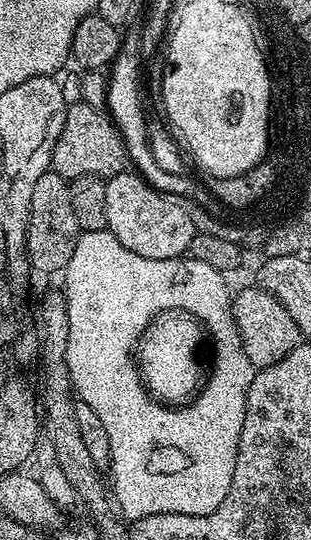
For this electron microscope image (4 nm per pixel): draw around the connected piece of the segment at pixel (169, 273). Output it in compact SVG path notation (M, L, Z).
M108 229L97 232L85 230L80 233L77 248L73 248L73 260L69 260L65 277L67 279L64 280L61 290L67 299L67 311L69 312L69 340L67 341L69 376L78 401L89 404L89 408L93 408L93 412L97 412L97 417L100 418L101 424L105 424L105 432L109 435L109 456L111 457L109 486L113 491L113 502L118 513L127 520L154 514L184 514L185 516L212 514L221 504L221 500L225 500L225 492L229 492L229 484L233 480L233 464L237 464L237 444L241 440L241 424L245 424L245 396L249 392L249 384L253 384L253 376L257 367L251 363L249 356L245 356L245 348L242 344L225 342L225 350L233 350L233 354L229 352L229 356L233 356L233 358L217 360L211 387L207 390L207 394L203 394L202 398L199 398L199 406L193 407L192 410L183 410L183 414L167 414L167 410L159 410L159 406L151 406L151 402L147 402L147 398L143 398L143 390L139 390L139 382L135 382L135 374L131 371L131 362L127 362L127 346L131 346L131 338L135 338L135 334L139 334L139 326L143 326L143 322L147 322L148 316L155 314L155 310L159 310L159 306L187 306L187 309L190 310L225 310L225 291L229 289L229 283L226 282L228 279L222 273L209 267L208 264L203 264L200 260L195 260L190 256L170 258L169 260L149 260L145 256L137 256L137 252L129 252L129 248L125 248L125 244L121 244L121 240L117 240L117 236L113 236Z

